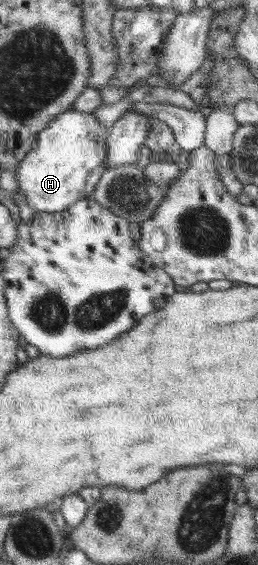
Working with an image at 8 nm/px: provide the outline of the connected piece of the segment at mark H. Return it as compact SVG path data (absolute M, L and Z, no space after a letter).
M68 109L55 116L49 122L48 128L37 134L33 149L16 169L16 178L20 184L19 193L24 196L28 205L34 208L36 213L62 212L78 200L90 198L102 173L106 171L106 166L104 166L107 160L106 137L109 133L110 128L100 125L93 113Z

